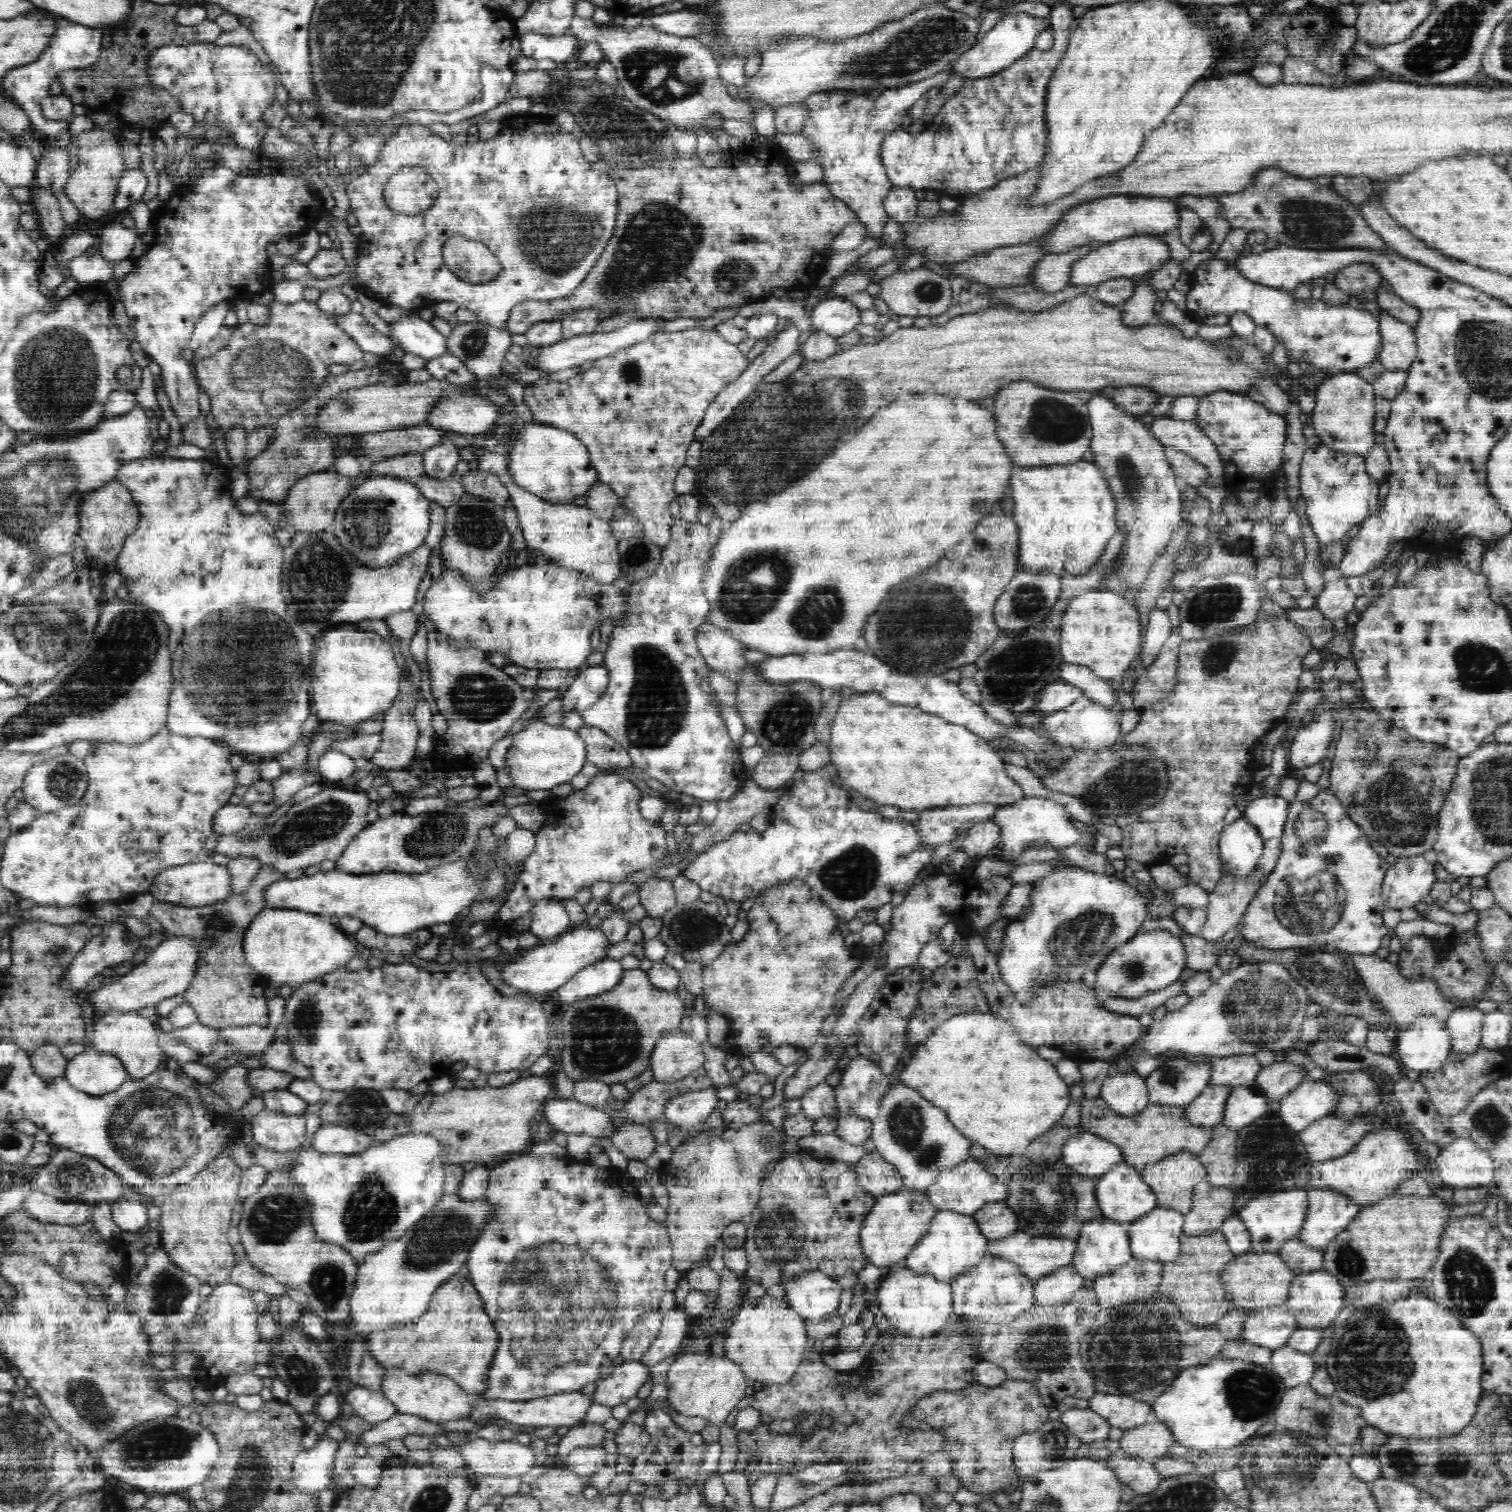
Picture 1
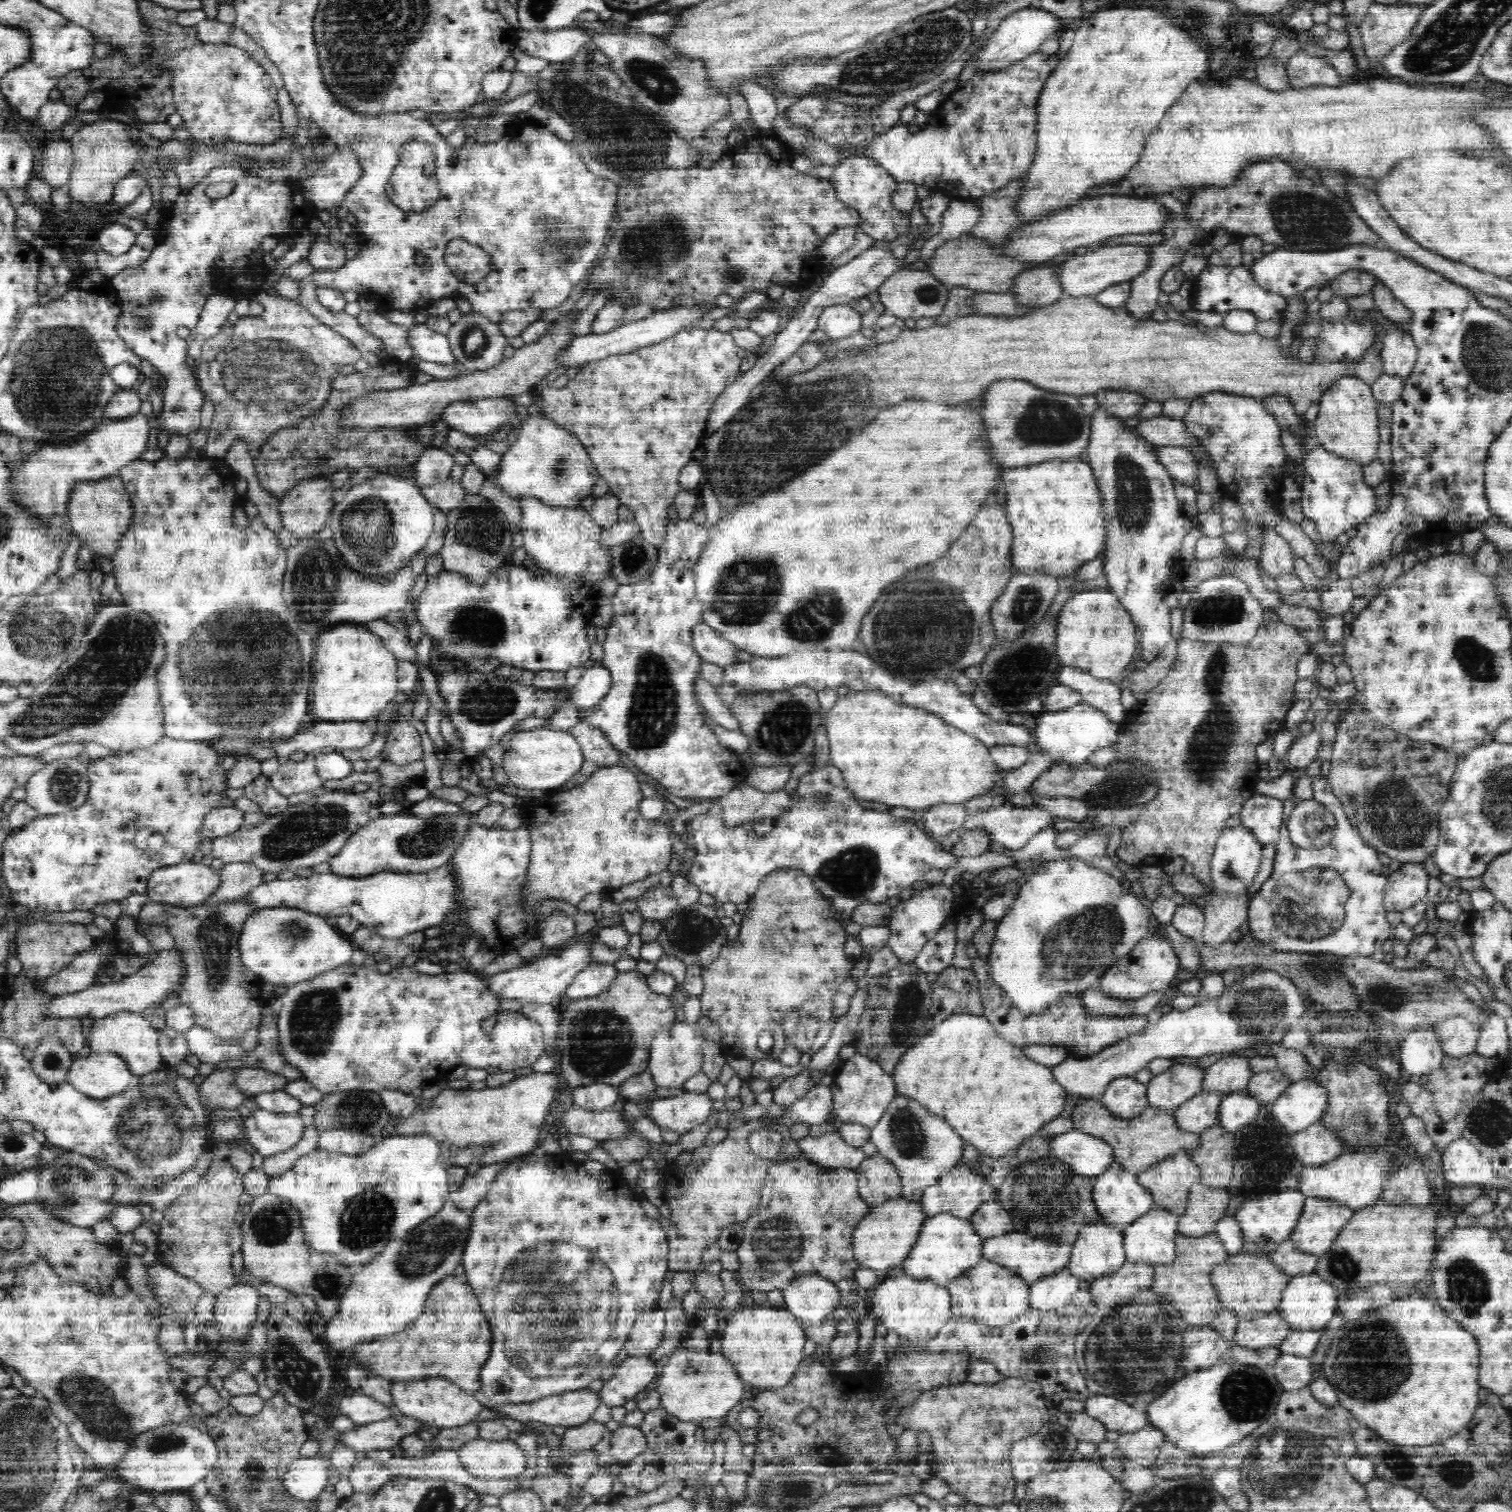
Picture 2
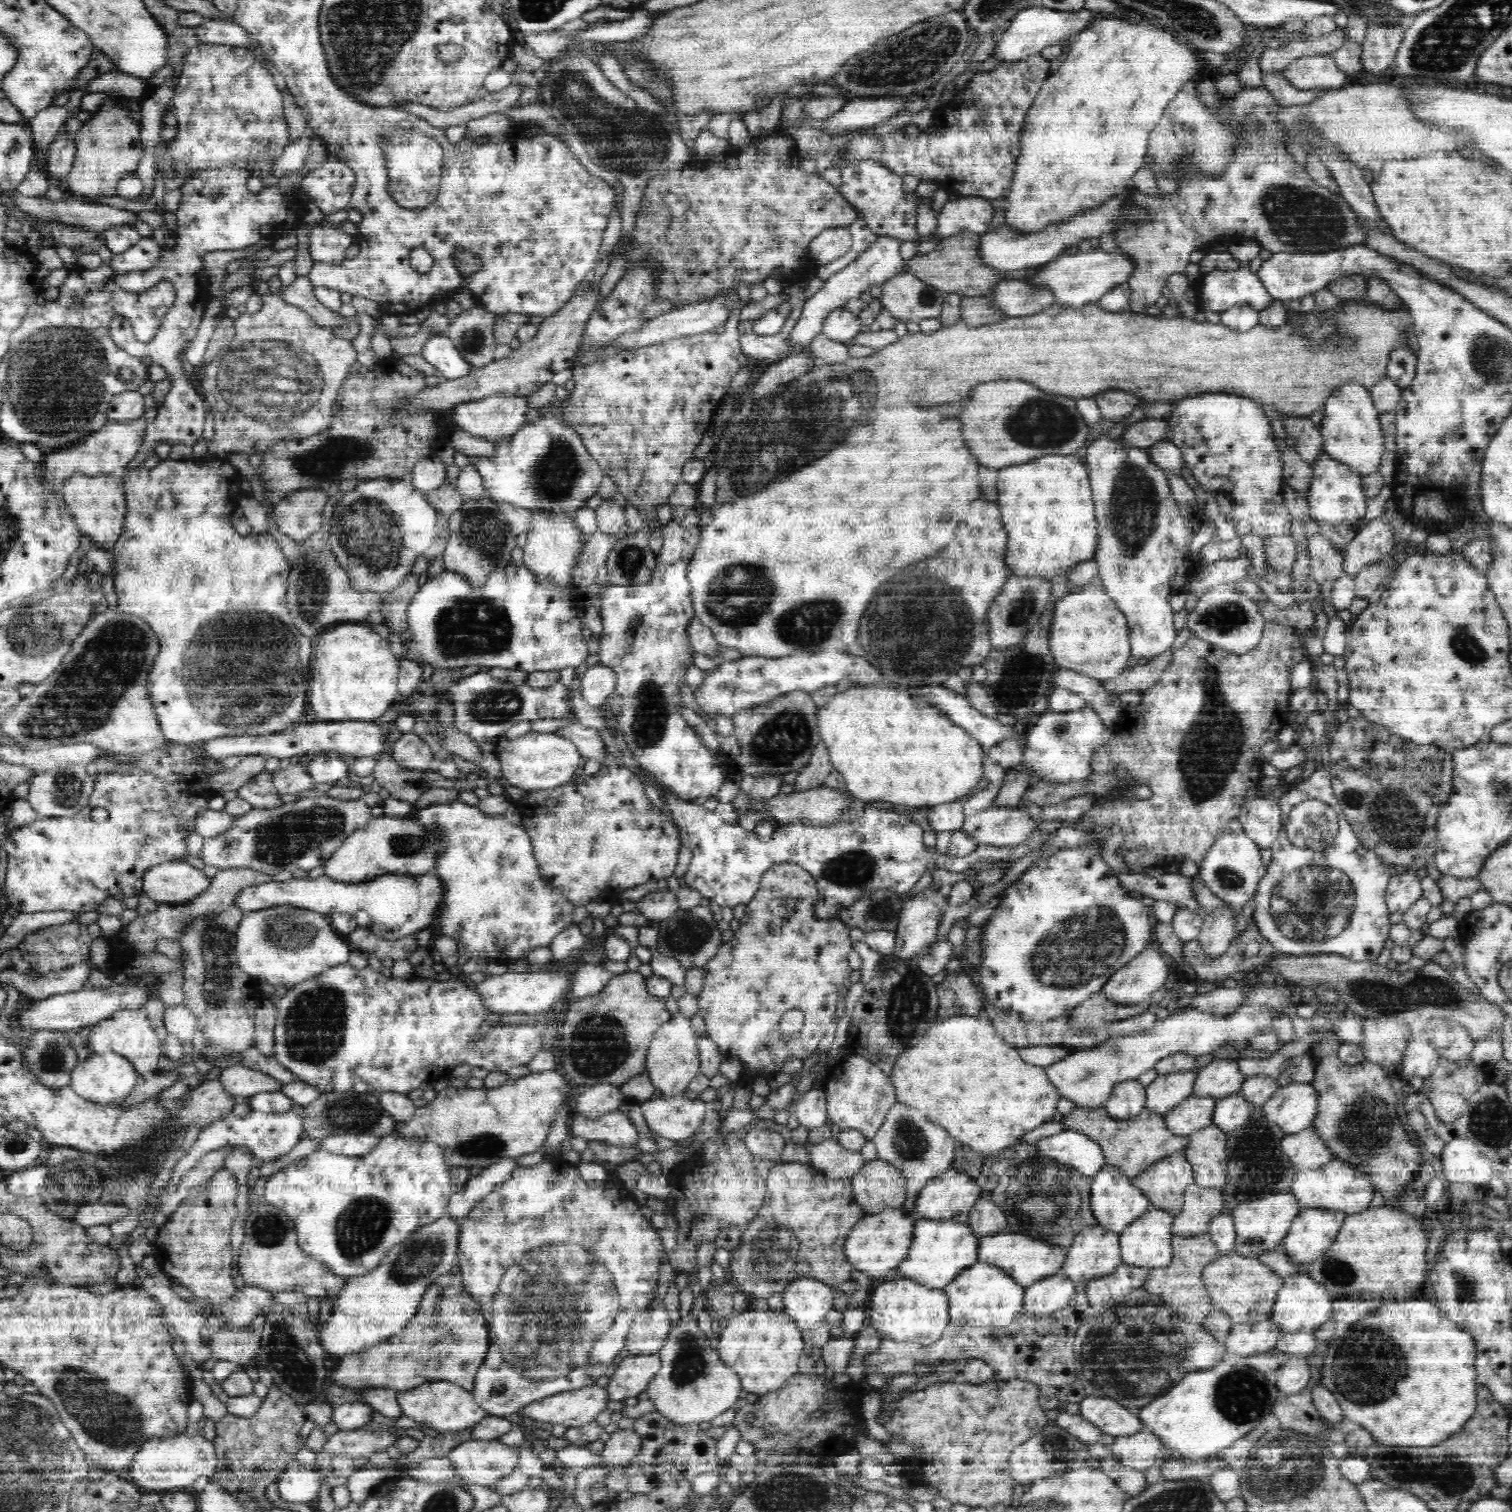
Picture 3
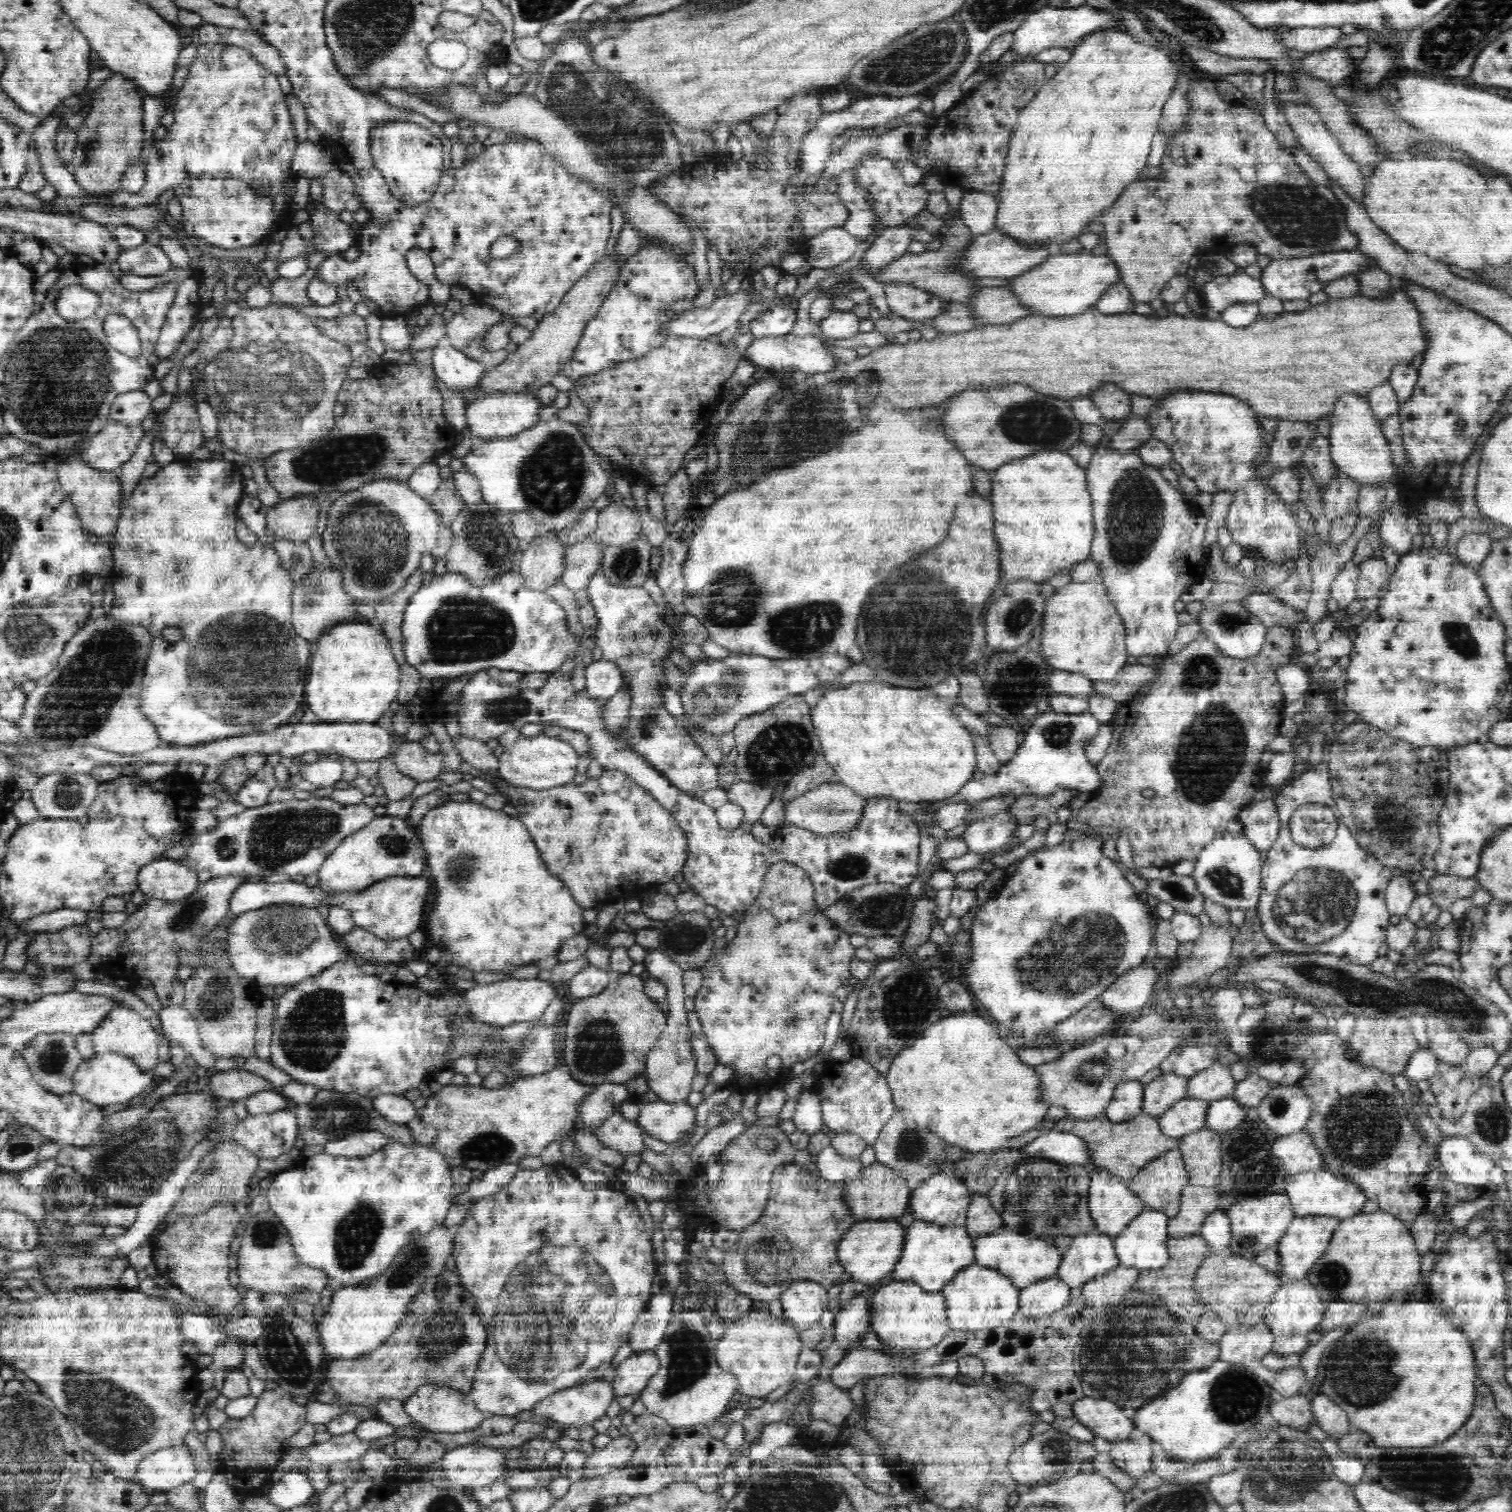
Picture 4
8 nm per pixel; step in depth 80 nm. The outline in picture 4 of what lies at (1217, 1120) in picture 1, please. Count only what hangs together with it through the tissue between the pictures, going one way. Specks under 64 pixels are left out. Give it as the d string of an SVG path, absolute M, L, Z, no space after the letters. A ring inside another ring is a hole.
M1186 1096L1186 1098L1183 1100L1176 1102L1176 1104L1167 1112L1164 1112L1164 1115L1158 1117L1161 1132L1166 1137L1171 1137L1172 1139L1181 1139L1191 1132L1204 1129L1208 1106L1210 1106L1210 1103L1207 1101L1200 1099L1188 1099Z

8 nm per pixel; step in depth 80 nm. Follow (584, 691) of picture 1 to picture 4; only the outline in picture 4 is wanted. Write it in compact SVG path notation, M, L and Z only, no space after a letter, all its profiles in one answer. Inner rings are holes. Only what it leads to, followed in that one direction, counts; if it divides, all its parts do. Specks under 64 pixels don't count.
M600 658L586 667L586 682L584 691L596 699L606 703L616 692L620 692L624 682L620 668L610 660Z

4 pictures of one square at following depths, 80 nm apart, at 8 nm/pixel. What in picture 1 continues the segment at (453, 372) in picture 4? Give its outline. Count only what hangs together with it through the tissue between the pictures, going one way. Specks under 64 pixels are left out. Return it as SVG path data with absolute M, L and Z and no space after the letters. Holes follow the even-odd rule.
M410 315L399 321L387 323L389 334L396 339L405 352L412 352L419 358L432 360L448 351L446 338L434 329L430 321Z

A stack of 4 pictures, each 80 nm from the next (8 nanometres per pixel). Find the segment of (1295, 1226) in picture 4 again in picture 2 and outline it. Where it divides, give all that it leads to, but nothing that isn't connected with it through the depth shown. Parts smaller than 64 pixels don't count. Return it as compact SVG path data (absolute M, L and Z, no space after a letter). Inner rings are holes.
M1308 1196L1304 1212L1289 1239L1300 1252L1314 1256L1324 1255L1354 1215L1354 1209L1339 1201Z

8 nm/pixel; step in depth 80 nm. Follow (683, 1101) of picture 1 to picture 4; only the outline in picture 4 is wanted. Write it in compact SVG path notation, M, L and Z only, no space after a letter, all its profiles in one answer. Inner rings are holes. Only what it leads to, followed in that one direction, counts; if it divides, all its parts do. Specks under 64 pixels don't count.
M662 1100L640 1104L640 1115L635 1121L643 1132L653 1139L664 1143L674 1143L688 1135L688 1131L696 1127L696 1108L690 1107L687 1103L670 1104Z

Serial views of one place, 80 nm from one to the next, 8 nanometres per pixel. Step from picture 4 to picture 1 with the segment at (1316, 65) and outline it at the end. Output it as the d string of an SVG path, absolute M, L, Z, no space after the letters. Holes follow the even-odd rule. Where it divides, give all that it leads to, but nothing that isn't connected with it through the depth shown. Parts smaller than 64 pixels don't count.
M1286 58L1282 65L1282 82L1286 84L1311 84L1332 87L1332 75L1324 74L1302 58Z

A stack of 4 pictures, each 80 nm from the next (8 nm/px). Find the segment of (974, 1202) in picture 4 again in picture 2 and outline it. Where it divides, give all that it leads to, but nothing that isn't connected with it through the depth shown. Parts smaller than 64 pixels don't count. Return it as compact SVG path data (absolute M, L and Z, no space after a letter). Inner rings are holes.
M996 1199L980 1204L969 1221L984 1239L1012 1232L1011 1214Z

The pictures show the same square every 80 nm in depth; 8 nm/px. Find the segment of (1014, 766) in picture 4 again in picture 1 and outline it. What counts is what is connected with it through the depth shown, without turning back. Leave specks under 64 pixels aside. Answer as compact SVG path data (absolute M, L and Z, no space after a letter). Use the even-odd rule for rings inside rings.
M1082 696L1074 704L1042 717L1043 723L1040 728L1044 728L1046 737L1058 748L1073 748L1074 754L1112 747L1120 738L1120 716L1110 705L1100 704L1090 697Z

